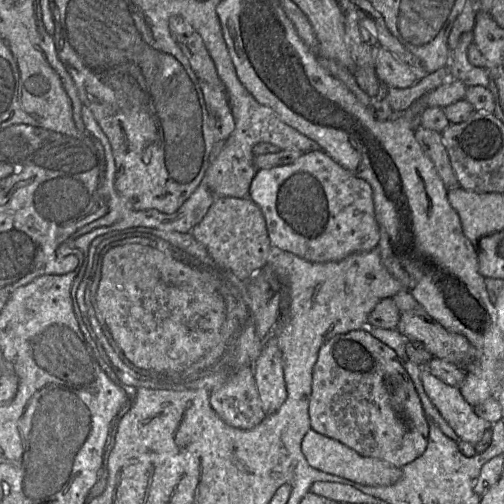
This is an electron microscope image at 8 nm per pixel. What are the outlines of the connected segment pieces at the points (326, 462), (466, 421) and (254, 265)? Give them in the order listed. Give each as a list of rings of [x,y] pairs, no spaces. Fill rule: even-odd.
[[[312,429],[303,437],[301,451],[312,468],[363,485],[388,486],[396,483],[402,476],[401,468],[377,458],[362,456],[346,445]]]
[[[425,368],[421,370],[420,379],[429,400],[460,440],[474,446],[484,432],[492,427],[493,424],[474,413],[473,407],[465,401],[459,388],[444,383]]]
[[[250,197],[216,198],[205,217],[191,233],[204,245],[216,265],[232,272],[245,282],[267,265],[272,254],[264,216]]]

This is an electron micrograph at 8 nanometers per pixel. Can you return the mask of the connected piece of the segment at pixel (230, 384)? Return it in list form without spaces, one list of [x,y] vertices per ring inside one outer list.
[[[254,365],[240,367],[210,393],[210,405],[228,425],[251,429],[266,416],[259,399]]]

